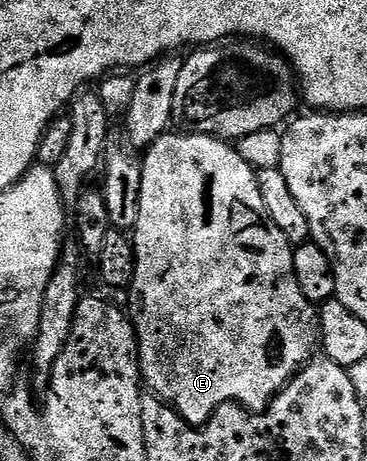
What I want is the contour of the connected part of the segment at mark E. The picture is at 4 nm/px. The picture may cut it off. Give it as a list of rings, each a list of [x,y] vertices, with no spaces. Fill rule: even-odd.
[[[166,133],[160,135],[144,152],[141,164],[141,192],[139,193],[139,221],[131,232],[135,249],[135,277],[127,289],[129,307],[127,314],[137,332],[137,358],[141,360],[141,378],[154,396],[172,407],[190,427],[201,427],[224,403],[238,403],[251,412],[264,411],[269,402],[289,384],[298,371],[314,358],[319,343],[319,311],[303,297],[299,281],[293,272],[293,248],[283,237],[275,221],[267,217],[263,196],[259,194],[257,171],[243,157],[239,157],[236,146],[213,135],[192,133]]]

